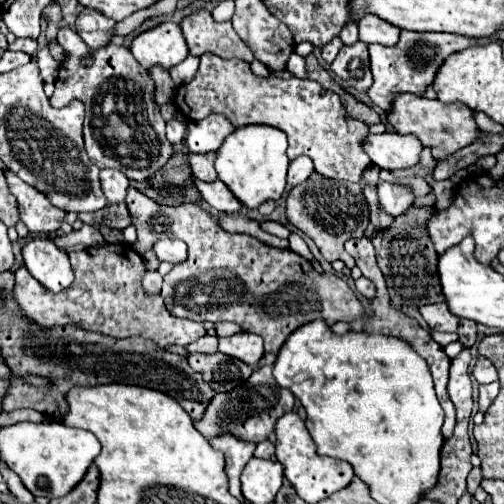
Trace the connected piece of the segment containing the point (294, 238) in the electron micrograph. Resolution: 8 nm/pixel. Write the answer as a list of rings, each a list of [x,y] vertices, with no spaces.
[[[290,233],[290,249],[292,251],[296,251],[298,255],[302,255],[302,257],[308,257],[310,255],[310,249],[306,247],[306,243],[302,241],[302,237],[298,235],[298,233]]]

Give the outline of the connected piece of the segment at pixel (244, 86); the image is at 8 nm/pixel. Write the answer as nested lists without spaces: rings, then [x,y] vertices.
[[[202,55],[200,67],[194,79],[180,85],[174,95],[174,105],[188,121],[200,121],[206,115],[222,113],[234,127],[262,123],[278,127],[288,135],[290,161],[298,155],[308,155],[320,175],[338,181],[360,181],[360,173],[372,165],[364,151],[364,139],[368,137],[368,125],[352,119],[342,109],[340,97],[326,91],[320,83],[310,79],[276,79],[258,77],[252,73],[250,63],[242,59],[220,59],[218,55]]]

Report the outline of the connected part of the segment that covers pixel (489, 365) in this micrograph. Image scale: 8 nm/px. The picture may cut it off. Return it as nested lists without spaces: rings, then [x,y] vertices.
[[[478,357],[474,369],[472,369],[472,375],[478,383],[492,383],[498,379],[498,373],[496,373],[496,367],[490,359],[486,357]]]

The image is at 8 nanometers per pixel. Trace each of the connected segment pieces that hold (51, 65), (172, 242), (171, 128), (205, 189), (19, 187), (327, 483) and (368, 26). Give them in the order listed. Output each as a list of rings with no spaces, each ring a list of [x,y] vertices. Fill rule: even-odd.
[[[44,47],[44,49],[38,51],[38,59],[36,59],[36,63],[38,63],[38,67],[40,67],[42,79],[44,79],[46,83],[52,83],[52,81],[56,79],[56,75],[58,75],[58,67],[60,67],[60,65],[52,59],[48,47]]]
[[[162,239],[154,245],[154,253],[160,261],[180,263],[186,259],[186,243],[182,243],[180,239]]]
[[[170,119],[166,123],[166,137],[170,143],[182,143],[184,141],[184,135],[186,135],[186,127],[188,123],[186,121],[178,121],[178,119]]]
[[[194,179],[202,199],[216,211],[220,213],[240,213],[242,211],[242,203],[232,195],[232,191],[228,191],[228,187],[222,181],[212,181],[212,183],[204,183]]]
[[[10,169],[4,171],[6,183],[12,191],[12,195],[18,201],[18,211],[20,211],[20,221],[30,229],[30,233],[54,233],[60,229],[66,213],[60,211],[58,207],[52,207],[48,203],[46,195],[36,191],[32,185],[24,183],[18,179],[16,173]]]
[[[286,413],[276,421],[276,459],[284,467],[284,477],[292,483],[300,499],[306,503],[318,503],[332,495],[338,489],[344,489],[352,481],[352,465],[344,463],[342,459],[322,457],[316,453],[316,445],[304,425],[304,421],[296,413]]]
[[[378,15],[362,17],[362,21],[358,23],[358,29],[360,29],[360,41],[364,41],[364,43],[396,45],[398,35],[400,35],[398,27],[384,23],[384,19],[380,19]]]

